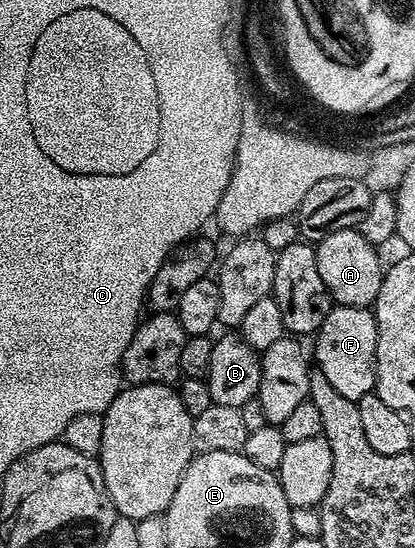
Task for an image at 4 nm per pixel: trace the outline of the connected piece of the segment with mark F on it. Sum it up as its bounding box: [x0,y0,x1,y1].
[314,305,378,386]

